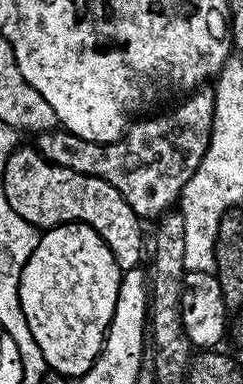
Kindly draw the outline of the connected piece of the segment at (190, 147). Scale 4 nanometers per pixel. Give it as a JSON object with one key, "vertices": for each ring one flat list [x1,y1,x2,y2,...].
{"vertices":[[199,88,184,98,187,99,168,114,132,121,115,142,90,142,65,129,56,128,38,135,37,149,40,156,56,162,58,166,73,168,73,172,97,176,105,180,105,184,113,184,139,219,158,219,159,215,178,203,179,194,201,164,210,140,214,89]]}

